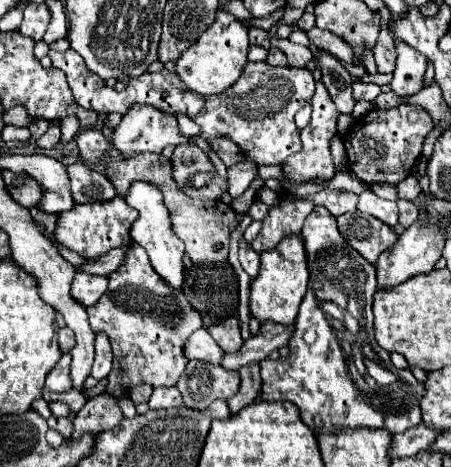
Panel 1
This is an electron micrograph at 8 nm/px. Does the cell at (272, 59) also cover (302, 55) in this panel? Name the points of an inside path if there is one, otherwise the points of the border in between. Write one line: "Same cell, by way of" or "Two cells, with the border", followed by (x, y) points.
Two cells, with the border (272, 47), (277, 47), (278, 49), (281, 49), (281, 51), (285, 52), (289, 65)

